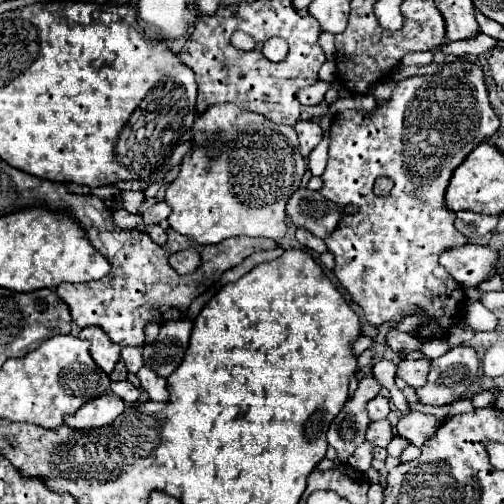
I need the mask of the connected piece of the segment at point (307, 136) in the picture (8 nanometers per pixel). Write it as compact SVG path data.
M306 120L306 122L294 124L294 130L298 132L298 138L300 138L300 152L306 158L312 152L312 148L322 140L322 128L314 120Z

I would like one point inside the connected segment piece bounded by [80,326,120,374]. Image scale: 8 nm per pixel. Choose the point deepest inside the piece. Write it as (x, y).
(104, 353)

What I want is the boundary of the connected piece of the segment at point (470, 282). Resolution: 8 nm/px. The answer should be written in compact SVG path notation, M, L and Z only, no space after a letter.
M466 244L462 248L448 250L440 256L440 264L462 284L462 286L478 286L500 270L500 252L490 246Z

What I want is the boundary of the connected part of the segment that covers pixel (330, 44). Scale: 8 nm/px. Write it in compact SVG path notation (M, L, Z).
M322 32L322 34L320 34L320 46L324 48L326 58L328 58L328 60L334 60L334 54L336 54L336 48L334 48L334 34Z

